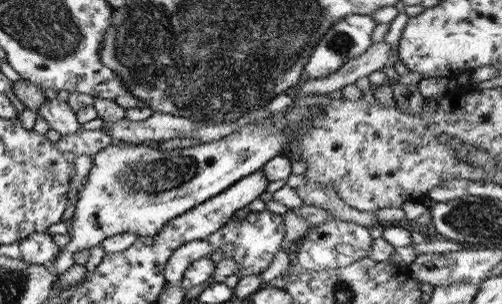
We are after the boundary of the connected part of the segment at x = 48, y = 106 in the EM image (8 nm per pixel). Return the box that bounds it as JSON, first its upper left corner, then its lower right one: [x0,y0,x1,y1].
[37,96,82,135]

